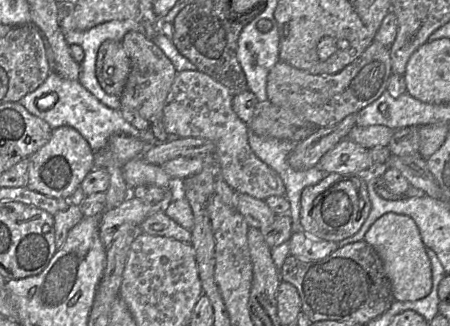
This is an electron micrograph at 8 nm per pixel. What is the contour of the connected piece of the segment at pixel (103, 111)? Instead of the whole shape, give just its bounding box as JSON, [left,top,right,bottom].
[18,71,157,152]

